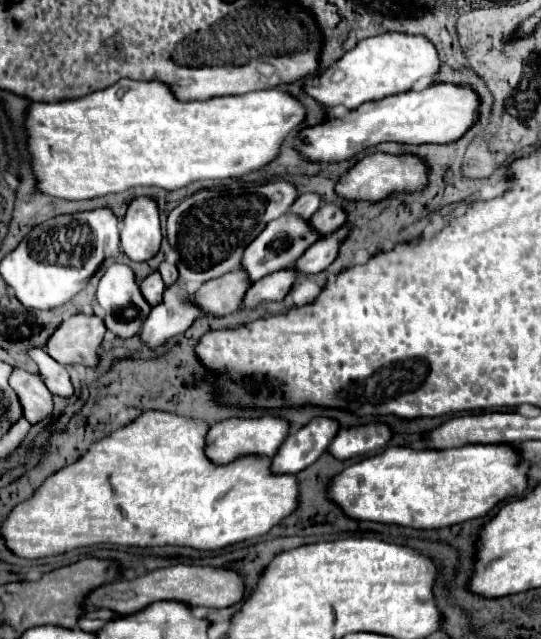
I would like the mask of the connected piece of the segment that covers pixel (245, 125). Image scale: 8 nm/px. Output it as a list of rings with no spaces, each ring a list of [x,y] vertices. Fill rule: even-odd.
[[[122,78],[116,84],[92,92],[88,96],[82,96],[78,100],[68,100],[68,102],[58,102],[58,104],[48,104],[48,102],[34,102],[28,110],[26,118],[26,130],[28,130],[28,150],[32,154],[32,164],[38,180],[38,190],[56,198],[66,198],[66,200],[88,200],[88,198],[98,198],[106,194],[116,194],[124,192],[128,188],[136,186],[158,186],[164,190],[180,190],[186,188],[192,182],[198,180],[222,180],[222,178],[238,178],[244,174],[258,172],[266,168],[270,162],[274,162],[280,154],[282,142],[286,136],[300,126],[306,120],[306,106],[294,98],[292,94],[284,92],[282,88],[272,88],[272,90],[260,90],[260,92],[250,92],[250,94],[240,94],[240,96],[214,96],[208,100],[178,100],[174,92],[170,90],[168,84],[162,80],[130,80]]]

